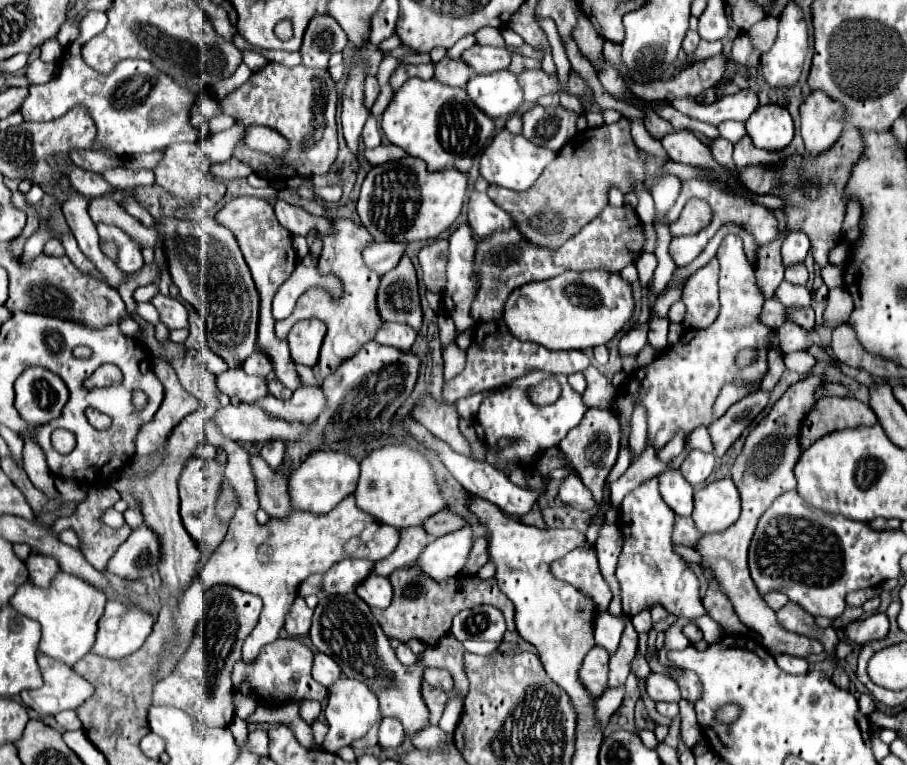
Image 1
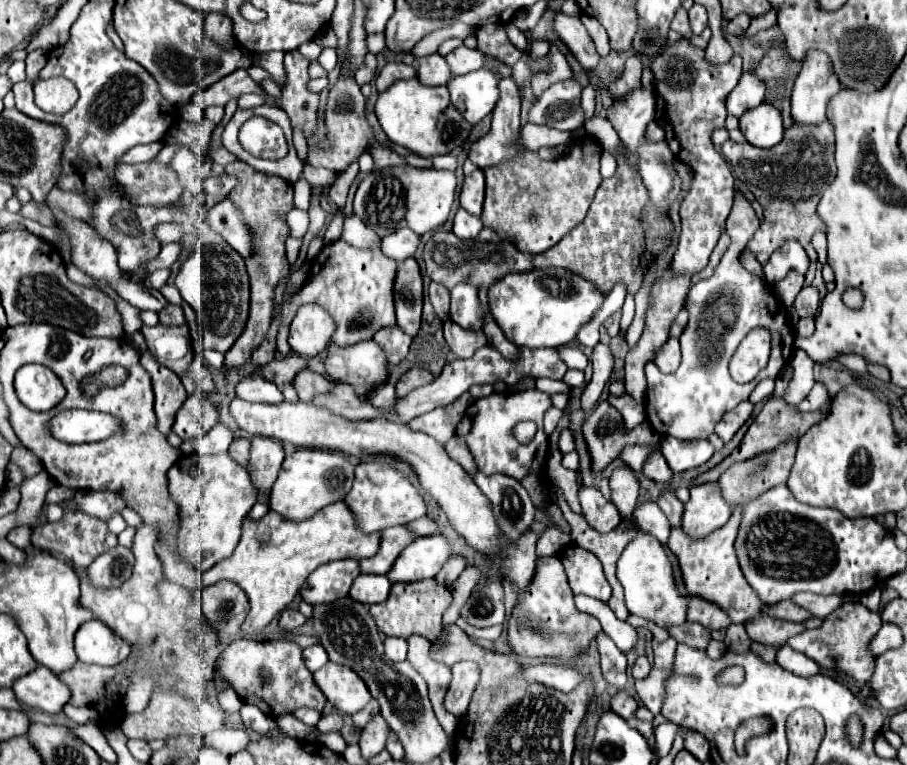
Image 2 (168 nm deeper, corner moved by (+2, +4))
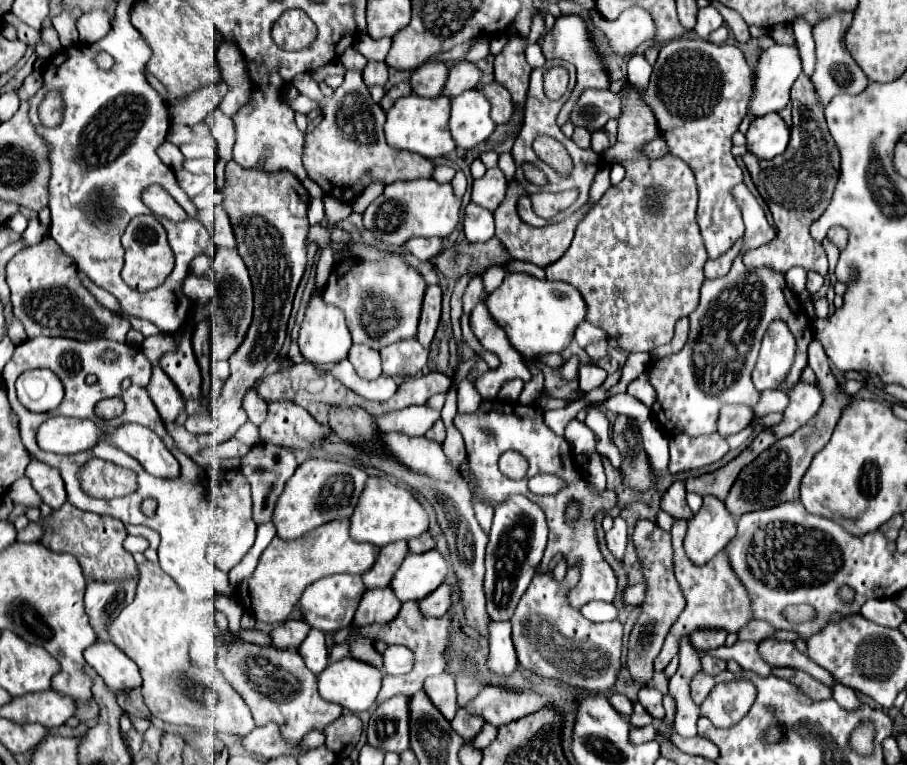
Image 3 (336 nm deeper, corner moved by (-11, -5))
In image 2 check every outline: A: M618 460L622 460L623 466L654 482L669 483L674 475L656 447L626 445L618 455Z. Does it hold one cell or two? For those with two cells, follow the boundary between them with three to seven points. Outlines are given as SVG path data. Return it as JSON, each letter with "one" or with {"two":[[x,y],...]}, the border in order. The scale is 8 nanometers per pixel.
{"A":{"two":[[656,449],[643,460],[639,470],[640,473]]}}

